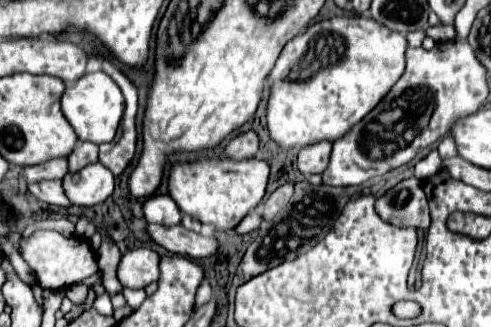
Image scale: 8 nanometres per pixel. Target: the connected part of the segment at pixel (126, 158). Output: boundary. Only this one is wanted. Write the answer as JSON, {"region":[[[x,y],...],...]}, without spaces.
{"region":[[[104,59],[104,71],[118,83],[124,99],[126,99],[126,111],[124,119],[120,121],[120,131],[116,133],[116,139],[112,143],[100,145],[100,163],[104,163],[116,177],[132,163],[136,155],[136,111],[138,111],[138,97],[136,87],[128,81],[122,71],[118,71],[110,61]]]}

